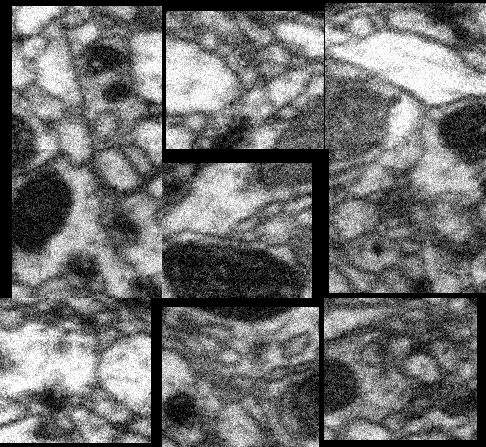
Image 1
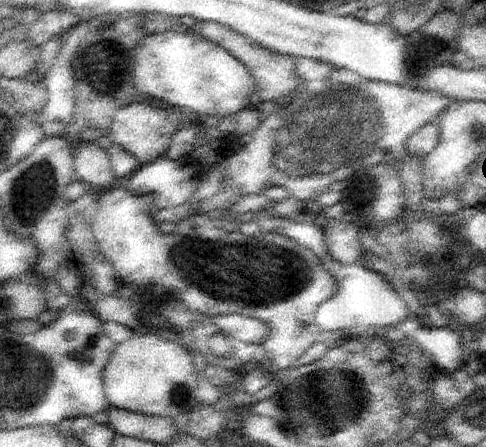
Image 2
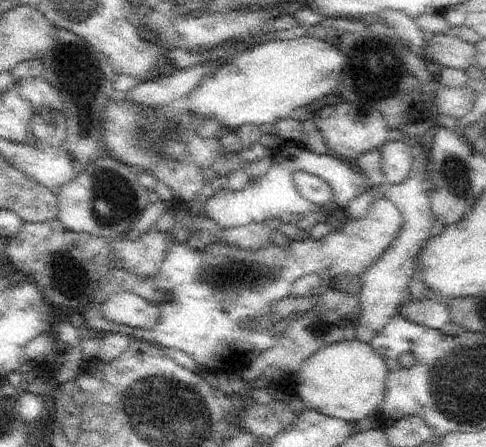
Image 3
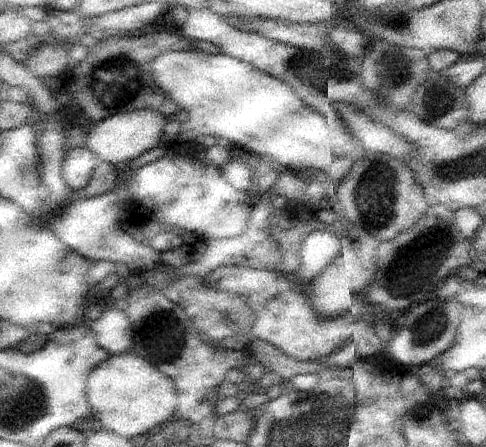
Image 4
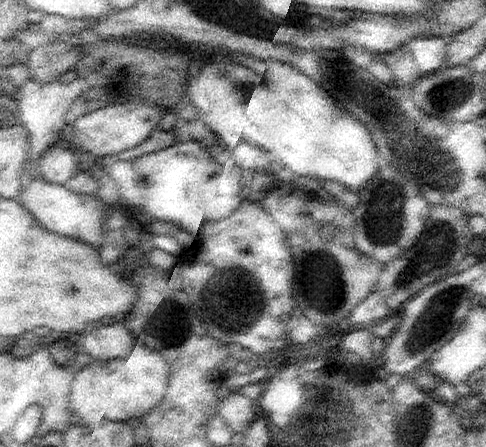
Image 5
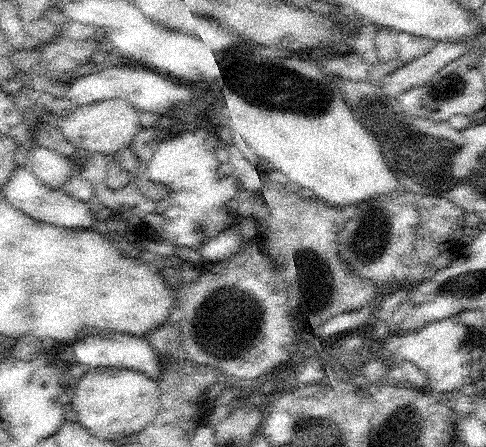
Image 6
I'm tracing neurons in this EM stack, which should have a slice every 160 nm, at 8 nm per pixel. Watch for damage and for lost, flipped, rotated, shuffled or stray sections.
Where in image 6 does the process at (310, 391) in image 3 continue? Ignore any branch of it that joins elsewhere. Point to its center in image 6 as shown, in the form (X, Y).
(113, 404)

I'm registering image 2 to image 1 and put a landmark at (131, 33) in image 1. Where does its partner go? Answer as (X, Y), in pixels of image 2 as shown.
(120, 27)

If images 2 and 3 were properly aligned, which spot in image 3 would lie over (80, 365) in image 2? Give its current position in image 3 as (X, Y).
(405, 365)

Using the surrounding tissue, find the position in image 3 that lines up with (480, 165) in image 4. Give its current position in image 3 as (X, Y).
(5, 174)

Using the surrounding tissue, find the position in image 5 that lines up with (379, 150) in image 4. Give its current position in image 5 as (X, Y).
(383, 150)

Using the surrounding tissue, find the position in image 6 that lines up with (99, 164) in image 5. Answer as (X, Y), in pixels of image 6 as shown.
(107, 167)

